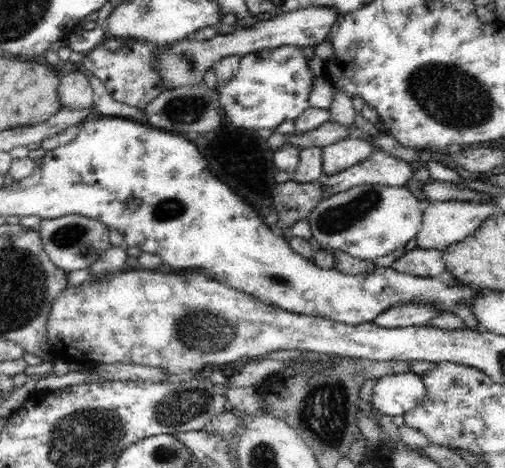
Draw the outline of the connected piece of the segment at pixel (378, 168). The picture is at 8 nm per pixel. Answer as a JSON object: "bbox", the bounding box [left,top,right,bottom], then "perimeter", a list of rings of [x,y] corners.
{"bbox":[319,151,413,197],"perimeter":[[[374,151],[360,164],[332,176],[322,175],[319,182],[324,185],[325,192],[323,193],[328,197],[364,183],[407,187],[413,173],[411,165],[403,160],[387,152]]]}

